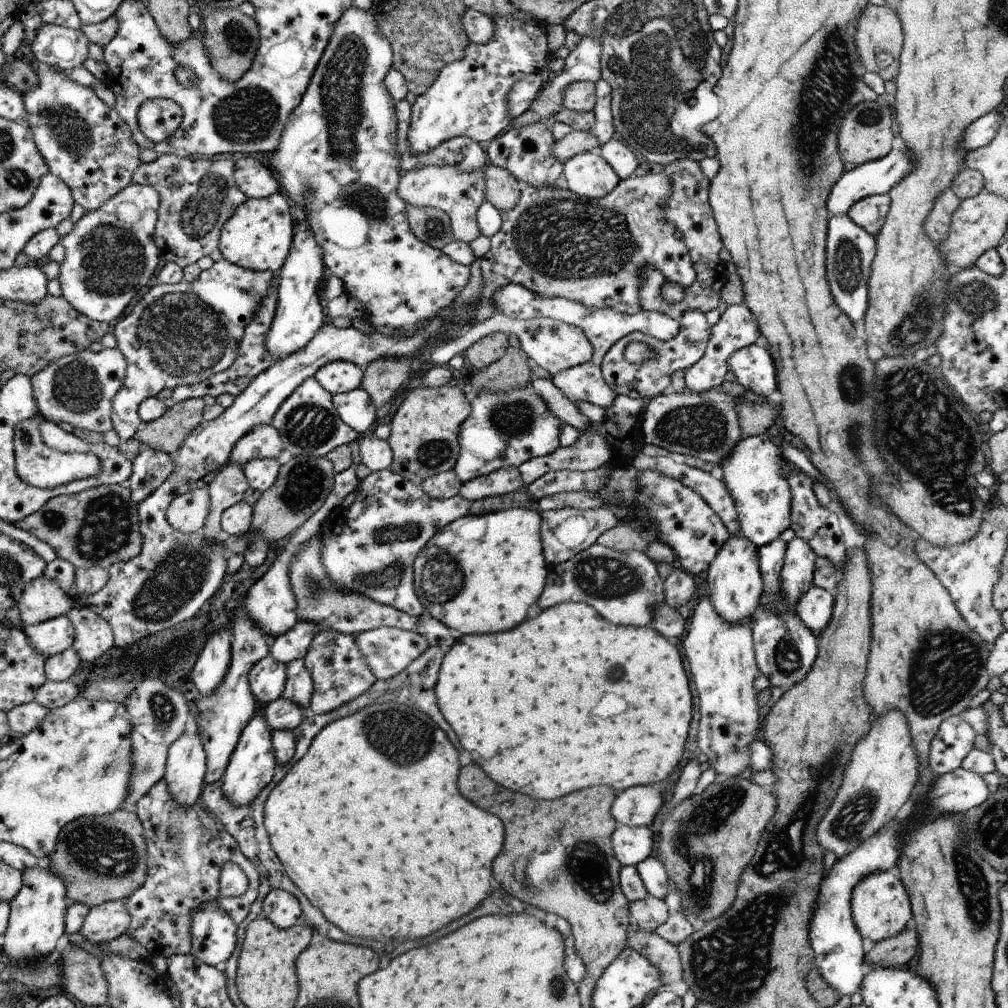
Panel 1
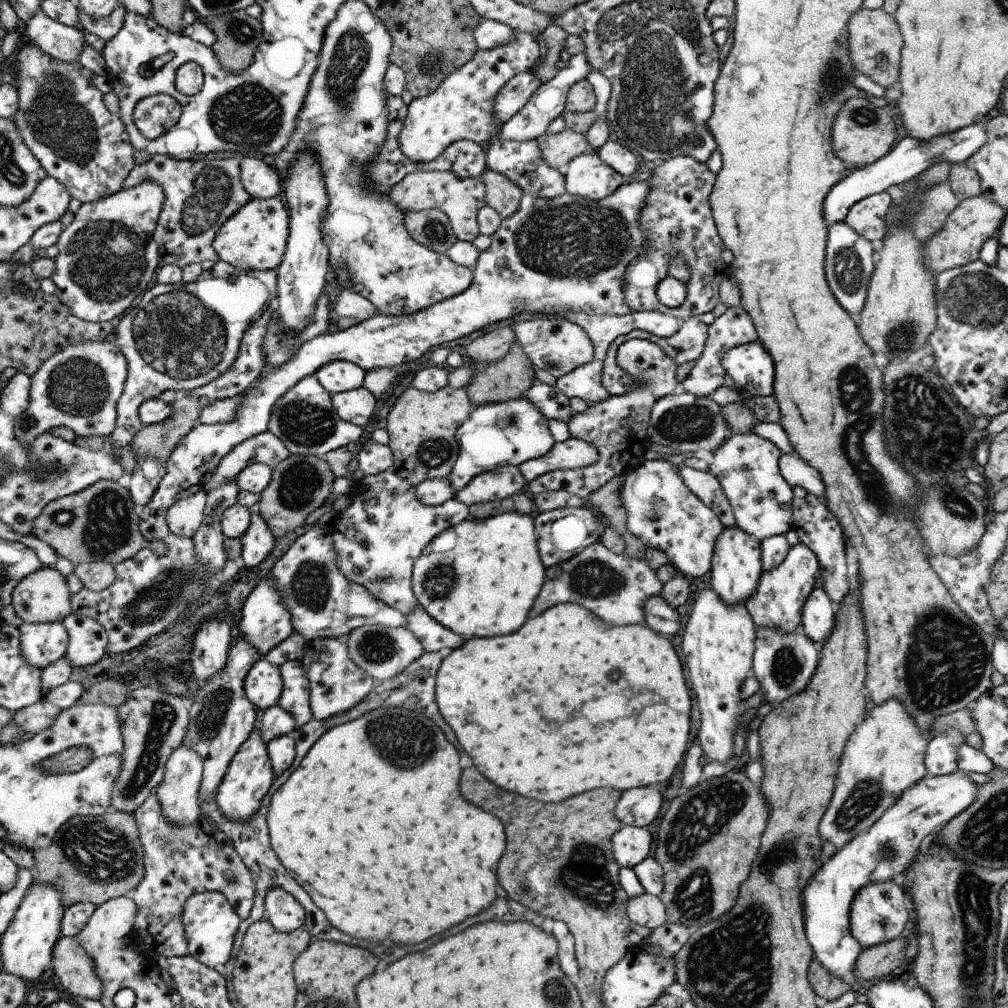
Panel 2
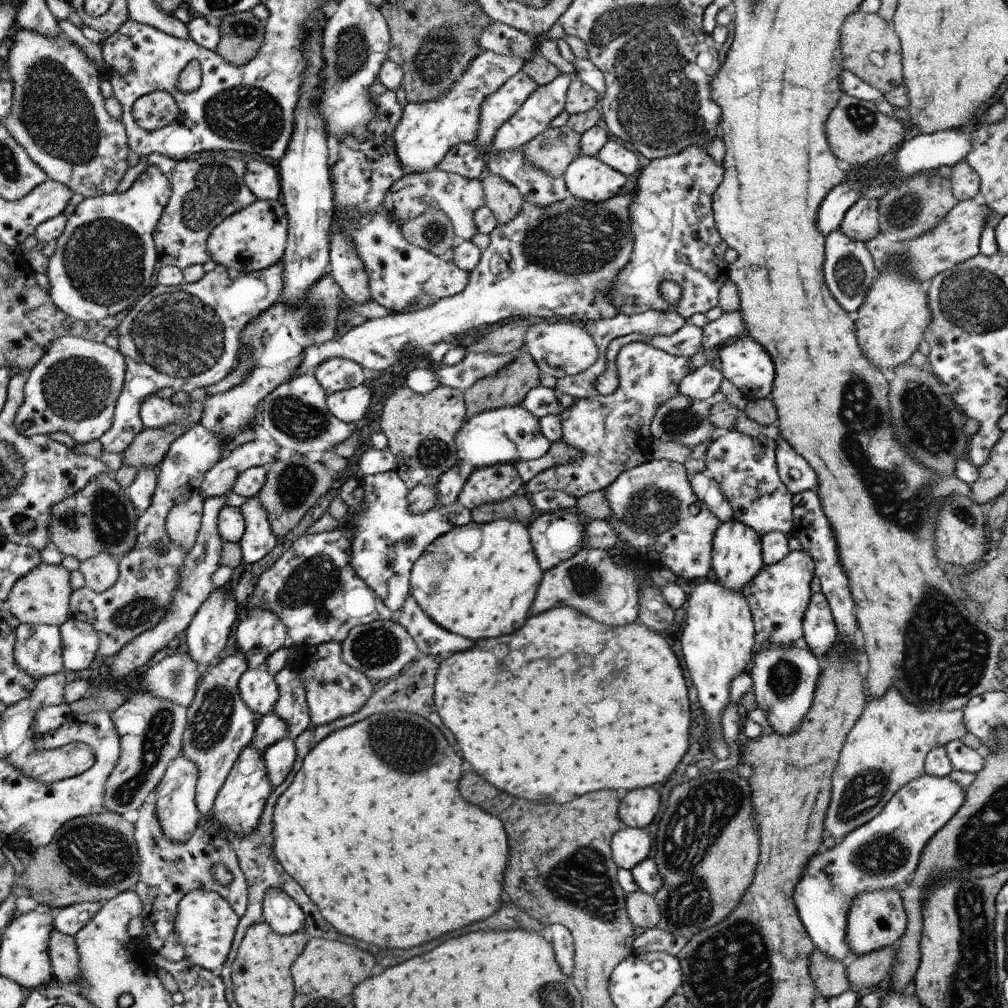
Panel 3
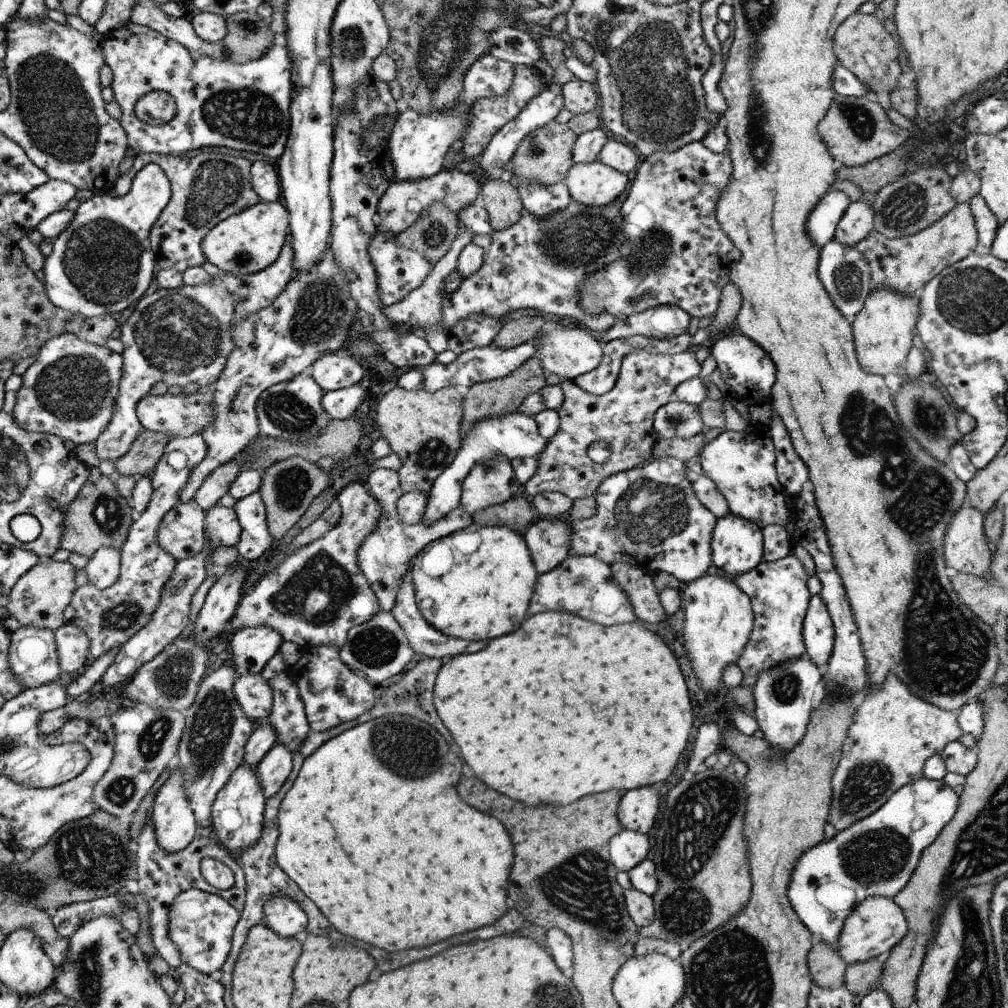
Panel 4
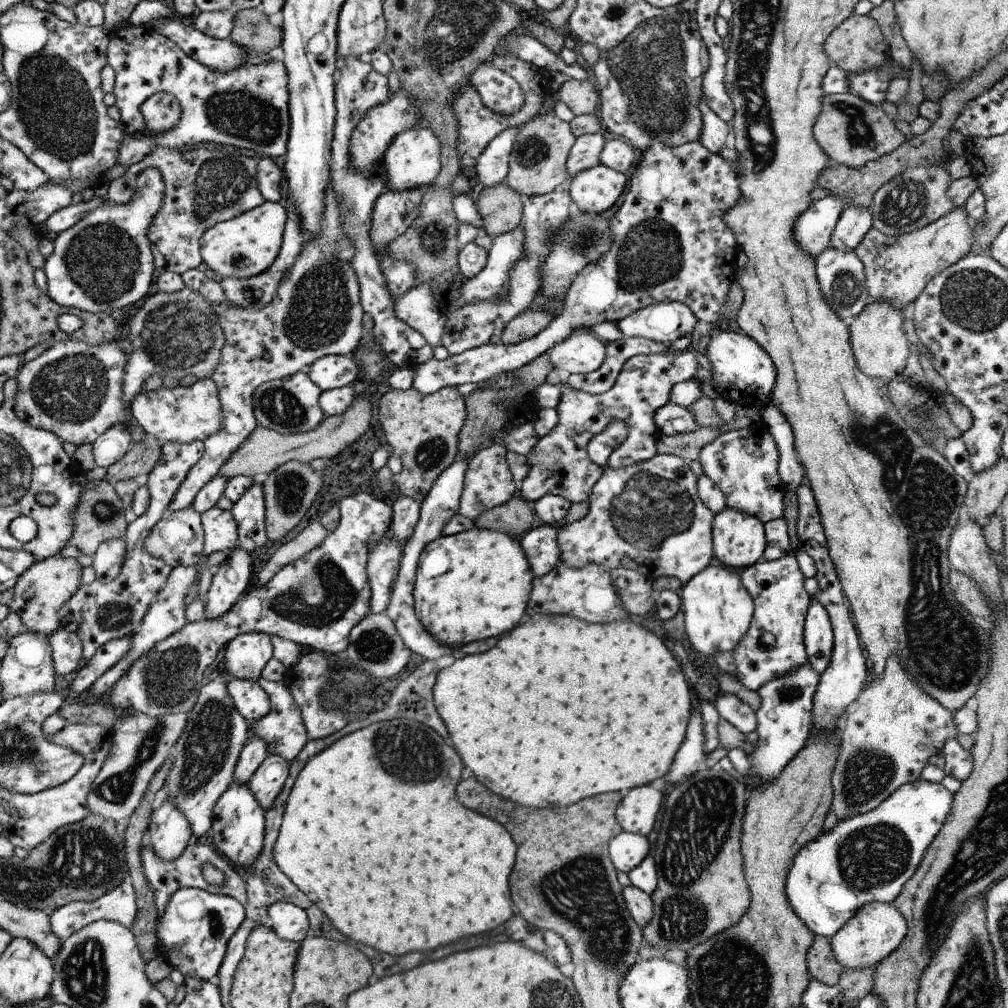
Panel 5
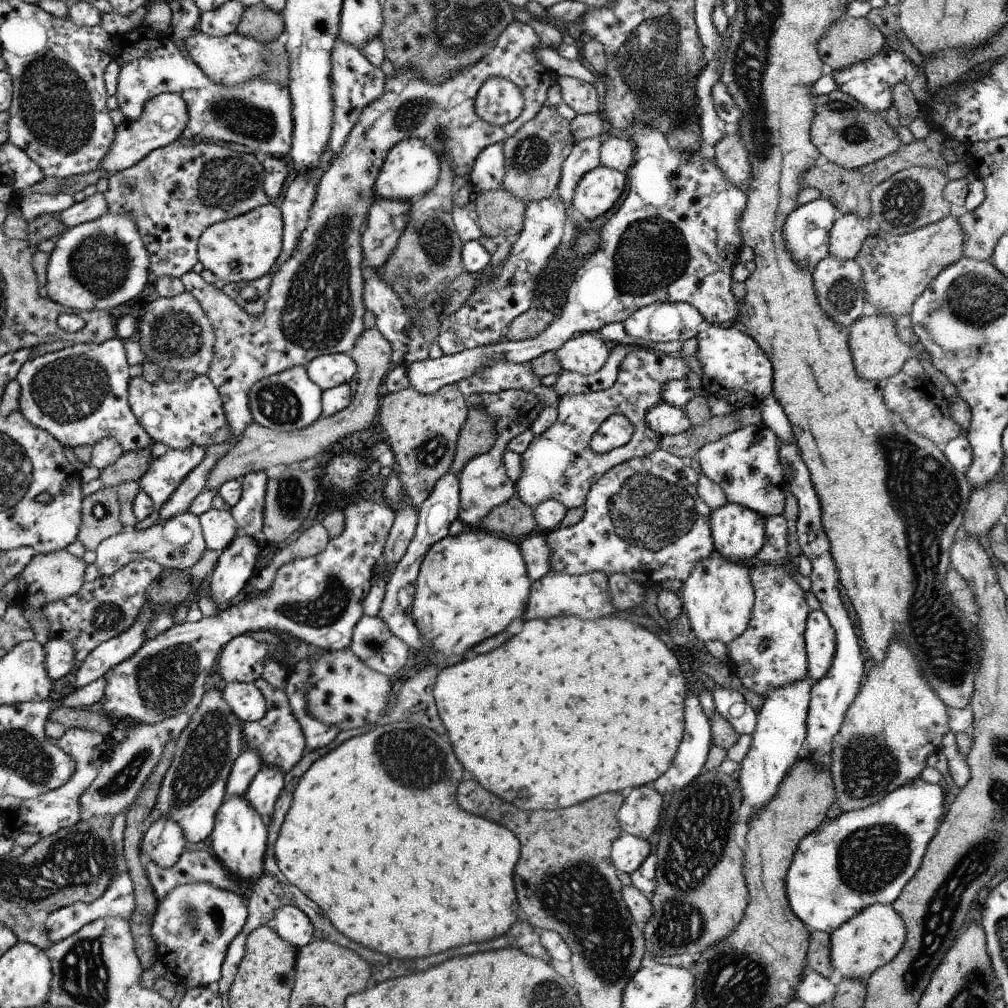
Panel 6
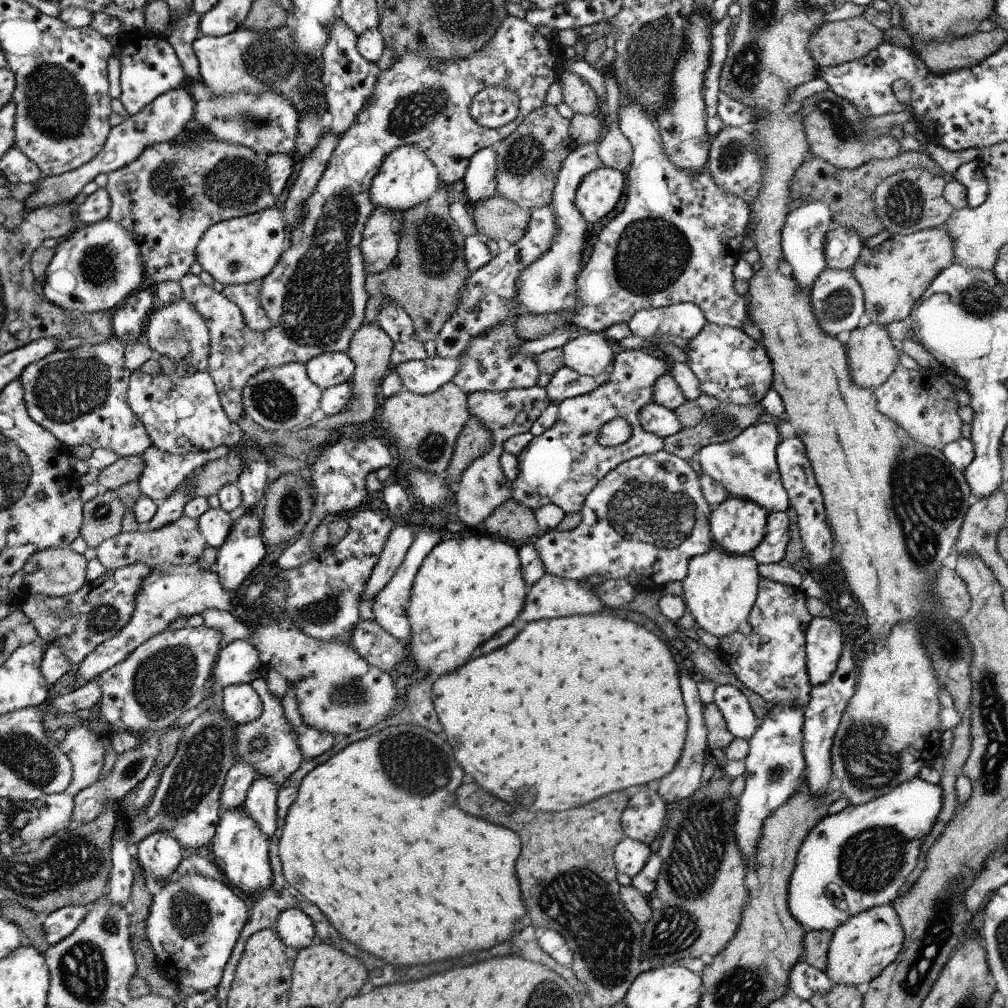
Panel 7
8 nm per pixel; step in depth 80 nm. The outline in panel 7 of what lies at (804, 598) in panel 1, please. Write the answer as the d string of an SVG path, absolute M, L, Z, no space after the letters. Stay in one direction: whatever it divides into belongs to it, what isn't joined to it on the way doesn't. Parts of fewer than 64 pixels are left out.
M813 617L806 629L807 671L809 684L818 686L828 682L834 674L844 639L841 624L832 617Z

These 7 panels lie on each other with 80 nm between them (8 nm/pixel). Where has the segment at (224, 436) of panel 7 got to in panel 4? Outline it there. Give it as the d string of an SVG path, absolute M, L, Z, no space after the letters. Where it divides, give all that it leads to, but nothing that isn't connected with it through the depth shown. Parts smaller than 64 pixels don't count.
M210 385L200 387L193 394L181 392L176 395L166 393L155 396L148 393L137 406L137 416L143 424L144 430L164 433L170 438L186 438L195 434L202 434L203 430L215 421L214 394L214 388Z

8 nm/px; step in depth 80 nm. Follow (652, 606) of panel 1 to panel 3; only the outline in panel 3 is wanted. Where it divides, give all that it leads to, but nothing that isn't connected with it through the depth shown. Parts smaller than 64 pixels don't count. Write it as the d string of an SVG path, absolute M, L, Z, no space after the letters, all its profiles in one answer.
M580 548L575 557L545 573L531 604L530 615L564 606L572 607L606 626L630 625L639 616L640 578L636 576L637 567L642 565L629 561L620 568L610 552Z

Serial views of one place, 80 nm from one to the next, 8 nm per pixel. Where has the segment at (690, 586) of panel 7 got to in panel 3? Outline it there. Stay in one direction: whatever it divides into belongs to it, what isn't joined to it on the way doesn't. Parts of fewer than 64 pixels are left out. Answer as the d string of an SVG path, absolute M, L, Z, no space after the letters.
M704 580L704 582L696 584L692 592L687 594L686 604L689 604L689 610L686 610L686 619L680 640L684 662L686 662L692 682L698 692L698 700L707 717L710 718L703 745L708 744L710 755L716 756L719 760L726 760L730 754L730 747L726 744L724 737L722 738L721 716L730 701L729 692L732 679L742 671L746 671L748 661L752 661L755 626L751 607L742 592L729 589L714 580Z

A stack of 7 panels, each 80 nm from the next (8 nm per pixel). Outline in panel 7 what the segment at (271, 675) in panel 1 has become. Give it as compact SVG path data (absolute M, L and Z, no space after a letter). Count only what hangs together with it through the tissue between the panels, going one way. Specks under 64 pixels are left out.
M251 684L230 685L222 689L223 711L238 726L255 721L263 712L263 699Z

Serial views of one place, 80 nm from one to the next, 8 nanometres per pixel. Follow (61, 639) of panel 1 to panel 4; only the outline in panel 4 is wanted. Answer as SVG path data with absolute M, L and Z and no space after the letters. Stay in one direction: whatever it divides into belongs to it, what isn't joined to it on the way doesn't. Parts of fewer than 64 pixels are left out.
M22 626L11 633L8 658L10 672L13 672L19 679L24 689L35 689L51 682L57 682L62 672L55 642L55 631L50 629Z

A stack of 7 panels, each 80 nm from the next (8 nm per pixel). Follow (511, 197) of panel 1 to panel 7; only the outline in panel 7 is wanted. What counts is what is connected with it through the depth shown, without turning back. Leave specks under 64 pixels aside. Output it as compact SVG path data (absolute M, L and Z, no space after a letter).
M497 195L469 205L468 210L473 216L476 233L496 243L498 240L506 240L510 245L518 242L526 234L530 222L531 210Z

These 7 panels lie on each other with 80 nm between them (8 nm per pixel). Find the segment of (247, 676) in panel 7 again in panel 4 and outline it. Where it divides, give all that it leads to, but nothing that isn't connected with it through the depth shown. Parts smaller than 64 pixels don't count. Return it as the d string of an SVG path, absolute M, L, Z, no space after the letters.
M248 627L231 634L226 646L227 648L232 647L232 649L228 650L230 652L230 662L232 662L235 670L241 676L246 676L260 673L266 666L266 663L279 652L282 641L284 641L283 636L280 636L280 633L276 632L276 629L270 627Z

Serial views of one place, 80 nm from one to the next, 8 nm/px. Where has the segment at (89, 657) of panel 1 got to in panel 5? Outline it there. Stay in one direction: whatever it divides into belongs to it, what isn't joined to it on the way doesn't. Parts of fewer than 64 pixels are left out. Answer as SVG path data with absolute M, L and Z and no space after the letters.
M58 629L50 637L52 646L52 660L58 676L66 676L71 672L74 674L80 668L80 659L83 647L80 636L68 630Z

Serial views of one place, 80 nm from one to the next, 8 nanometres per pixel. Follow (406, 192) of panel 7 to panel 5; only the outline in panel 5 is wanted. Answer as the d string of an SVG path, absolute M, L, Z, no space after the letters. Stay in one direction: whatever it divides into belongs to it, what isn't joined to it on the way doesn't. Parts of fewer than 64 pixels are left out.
M418 122L414 128L400 132L399 137L391 143L390 149L384 157L386 166L386 180L388 190L412 190L420 186L431 186L442 173L441 143L433 129L427 122Z

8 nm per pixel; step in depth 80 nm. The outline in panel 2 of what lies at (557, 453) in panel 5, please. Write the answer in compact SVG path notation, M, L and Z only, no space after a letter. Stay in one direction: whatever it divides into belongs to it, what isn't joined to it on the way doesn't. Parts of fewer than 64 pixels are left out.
M631 339L622 344L617 350L617 362L634 380L642 380L642 386L636 384L634 390L630 390L628 394L611 395L600 404L590 403L586 412L572 414L572 418L565 423L570 430L570 436L594 444L601 460L586 468L556 470L532 480L527 484L525 491L534 497L549 491L567 491L586 500L603 489L612 478L637 469L644 461L644 454L651 445L647 436L648 420L656 402L662 396L669 396L680 390L680 384L676 380L678 366L675 360L668 358L656 344L645 339Z

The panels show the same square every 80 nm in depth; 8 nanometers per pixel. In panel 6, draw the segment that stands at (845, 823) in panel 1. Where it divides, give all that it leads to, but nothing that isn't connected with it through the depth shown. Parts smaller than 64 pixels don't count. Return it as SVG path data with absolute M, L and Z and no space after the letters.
M894 640L884 662L869 663L860 692L846 712L842 727L835 738L828 762L835 787L835 802L843 813L862 810L880 802L896 788L921 778L929 757L942 749L942 740L950 732L947 707L927 684L914 654L906 644Z

